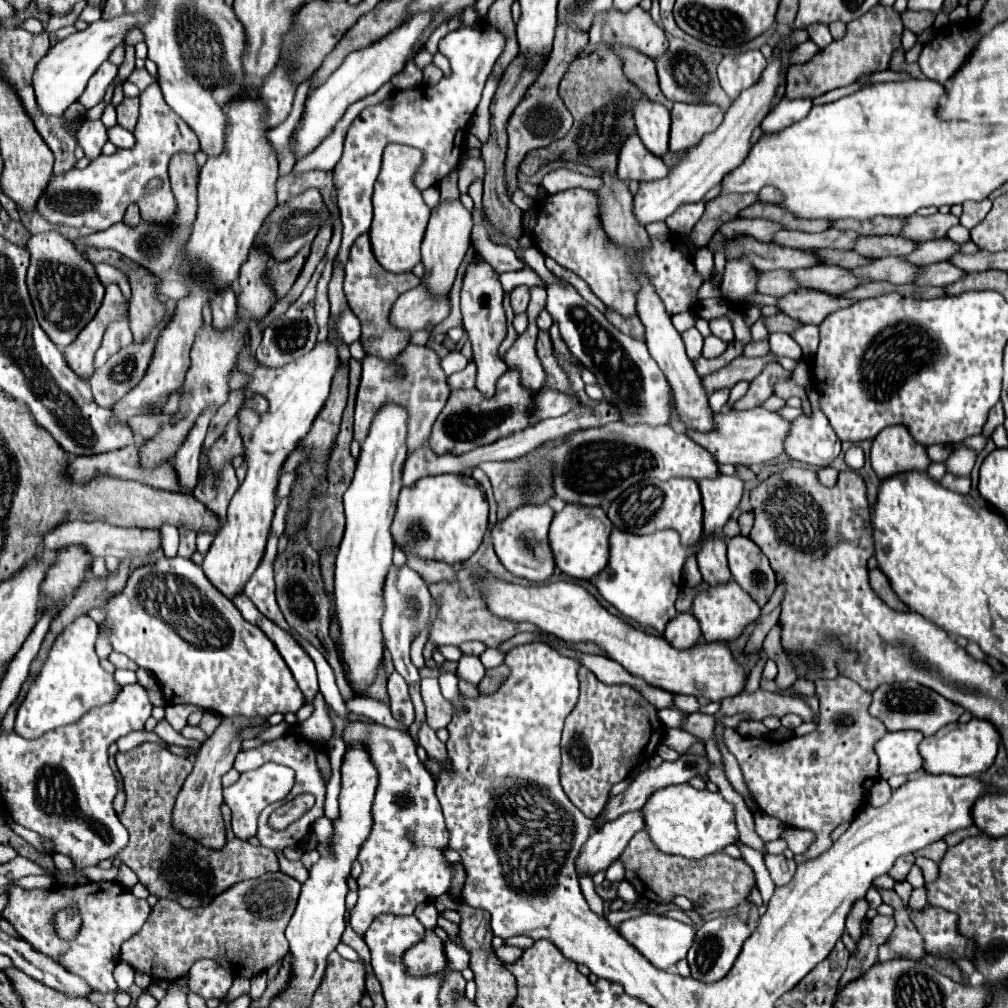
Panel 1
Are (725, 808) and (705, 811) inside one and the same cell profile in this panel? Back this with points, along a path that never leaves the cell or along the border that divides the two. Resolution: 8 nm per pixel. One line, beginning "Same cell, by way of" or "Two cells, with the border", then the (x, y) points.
Same cell, by way of (717, 813)

